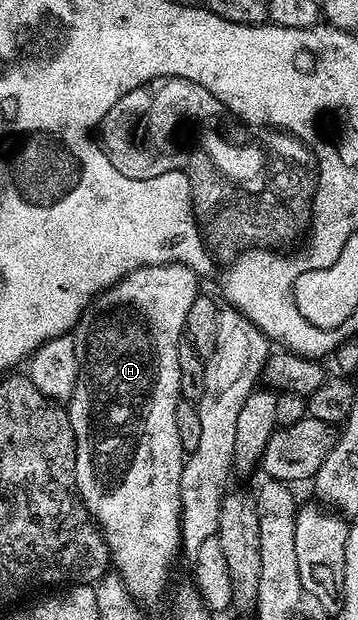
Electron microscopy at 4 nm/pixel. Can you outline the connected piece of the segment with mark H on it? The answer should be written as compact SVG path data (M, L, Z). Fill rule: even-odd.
M178 263L173 265L142 265L129 275L125 275L116 285L110 285L103 293L99 294L91 306L79 317L79 323L73 330L77 355L79 356L79 378L77 387L73 391L69 402L69 416L73 435L75 436L75 486L79 488L79 497L83 505L90 511L91 516L99 530L103 533L103 542L111 552L111 563L114 572L125 583L136 602L151 601L163 593L167 585L167 576L171 573L171 564L175 556L181 553L181 471L185 460L185 450L181 439L177 435L177 403L181 400L179 396L179 380L181 371L179 366L179 340L182 342L187 327L187 316L189 307L193 307L193 299L200 296L200 278L195 270L187 265Z

